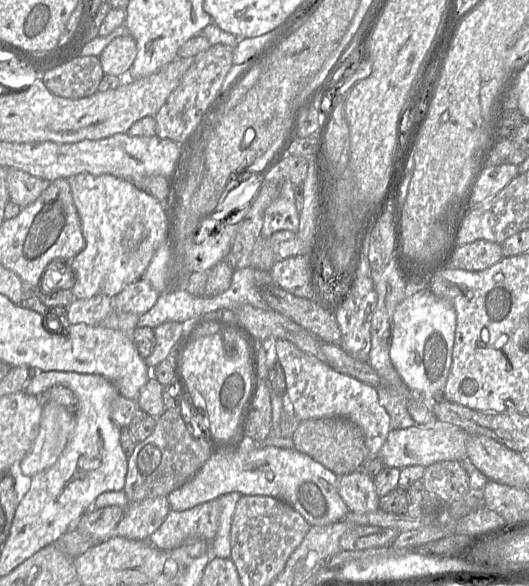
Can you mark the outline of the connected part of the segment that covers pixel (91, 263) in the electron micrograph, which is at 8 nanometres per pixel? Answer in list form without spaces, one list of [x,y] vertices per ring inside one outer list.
[[[79,173],[68,178],[74,204],[77,208],[80,220],[82,234],[85,239],[84,249],[75,257],[65,262],[68,266],[69,274],[73,277],[72,293],[77,299],[88,299],[98,294],[114,296],[121,292],[130,283],[140,280],[146,271],[155,251],[161,244],[166,244],[169,250],[174,247],[172,241],[172,233],[169,226],[169,214],[165,213],[165,208],[156,198],[150,196],[144,191],[136,188],[129,180],[121,179],[113,175],[103,174],[94,176],[89,173]]]

